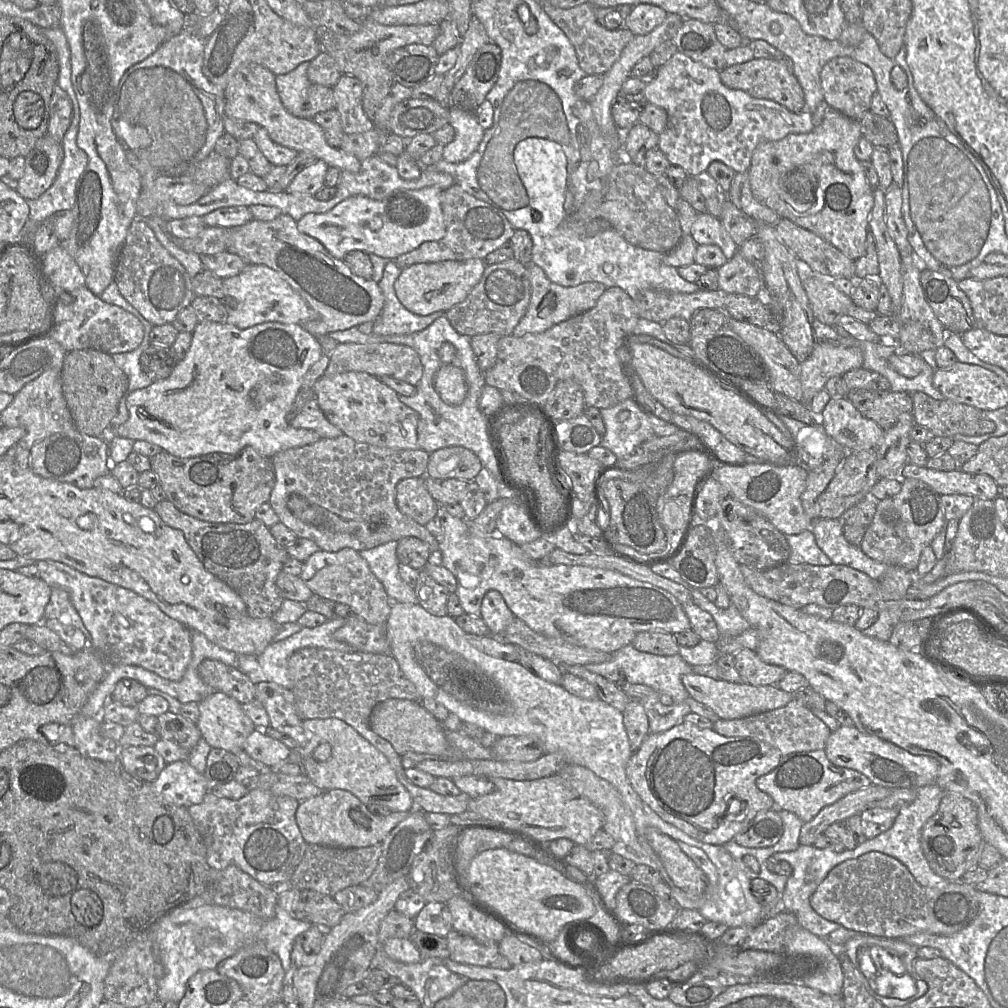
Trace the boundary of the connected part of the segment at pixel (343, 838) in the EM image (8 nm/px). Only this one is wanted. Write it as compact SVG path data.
M332 789L301 801L296 811L296 822L308 844L339 848L363 848L382 843L388 834L409 814L410 811L401 811L390 812L386 816L375 816L369 811L368 806L351 792Z

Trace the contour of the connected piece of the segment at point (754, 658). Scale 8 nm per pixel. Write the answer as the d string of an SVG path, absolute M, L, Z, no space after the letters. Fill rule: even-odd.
M751 649L737 652L734 663L743 683L753 686L777 685L787 673L781 666L765 663Z

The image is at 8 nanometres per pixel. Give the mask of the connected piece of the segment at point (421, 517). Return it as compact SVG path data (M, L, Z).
M424 477L399 481L396 485L396 504L404 515L425 527L438 514L440 506L428 492Z

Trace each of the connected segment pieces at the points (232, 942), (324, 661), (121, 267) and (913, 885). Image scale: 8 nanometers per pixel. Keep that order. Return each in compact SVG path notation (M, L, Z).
M210 903L182 906L165 916L148 931L148 937L154 943L154 950L165 969L164 976L158 981L157 998L162 1001L179 1003L185 994L188 980L194 974L198 971L216 969L221 961L250 945L264 945L268 951L279 957L282 968L290 974L294 968L291 961L294 940L312 925L306 919L291 917L286 910L278 905L276 905L275 916L269 920L261 919L248 911Z
M302 648L295 651L288 660L288 676L293 682L291 689L295 697L298 717L304 720L337 718L353 727L363 738L379 750L394 769L399 782L411 795L414 808L425 813L460 814L468 810L470 797L461 792L457 796L441 795L430 788L419 787L405 775L402 758L392 744L376 734L370 727L373 708L388 699L406 699L421 702L414 684L408 680L390 654L366 652L344 652L323 648Z
M136 215L120 251L115 282L121 295L153 326L172 323L180 310L188 307L195 294L192 278L182 264L157 240L153 230Z
M877 851L848 859L832 868L811 895L810 905L823 918L849 930L892 939L919 932L951 935L971 924L980 911L974 885L950 882L944 888L924 887L899 860Z

